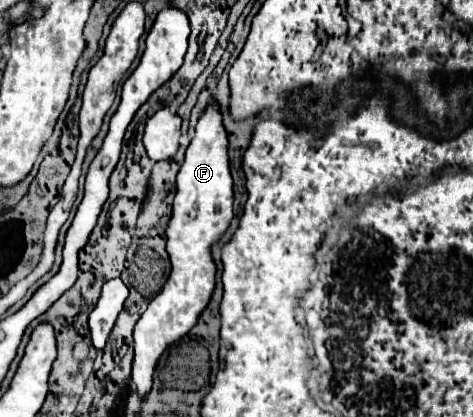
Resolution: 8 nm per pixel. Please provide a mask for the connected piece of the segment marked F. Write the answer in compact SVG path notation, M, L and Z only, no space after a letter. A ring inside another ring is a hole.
M210 99L198 119L194 139L186 149L184 163L176 177L176 197L172 203L172 217L166 227L166 251L172 271L162 291L148 303L148 309L134 327L136 353L132 363L132 383L140 395L148 395L152 389L152 375L164 349L196 325L198 315L212 297L216 265L210 257L210 245L216 243L228 229L228 223L234 217L232 201L234 193L228 167L228 135L218 103Z

